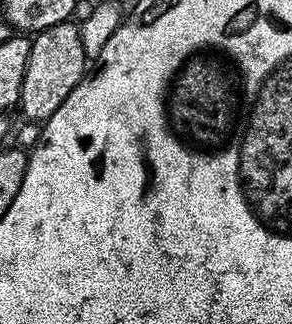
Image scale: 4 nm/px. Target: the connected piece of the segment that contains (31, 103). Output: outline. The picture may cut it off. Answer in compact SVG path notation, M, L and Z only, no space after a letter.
M68 22L34 33L17 105L25 119L46 122L57 110L57 106L61 106L61 102L65 102L65 98L69 98L69 94L73 94L75 87L88 75L89 58L85 54L79 29L78 23Z

